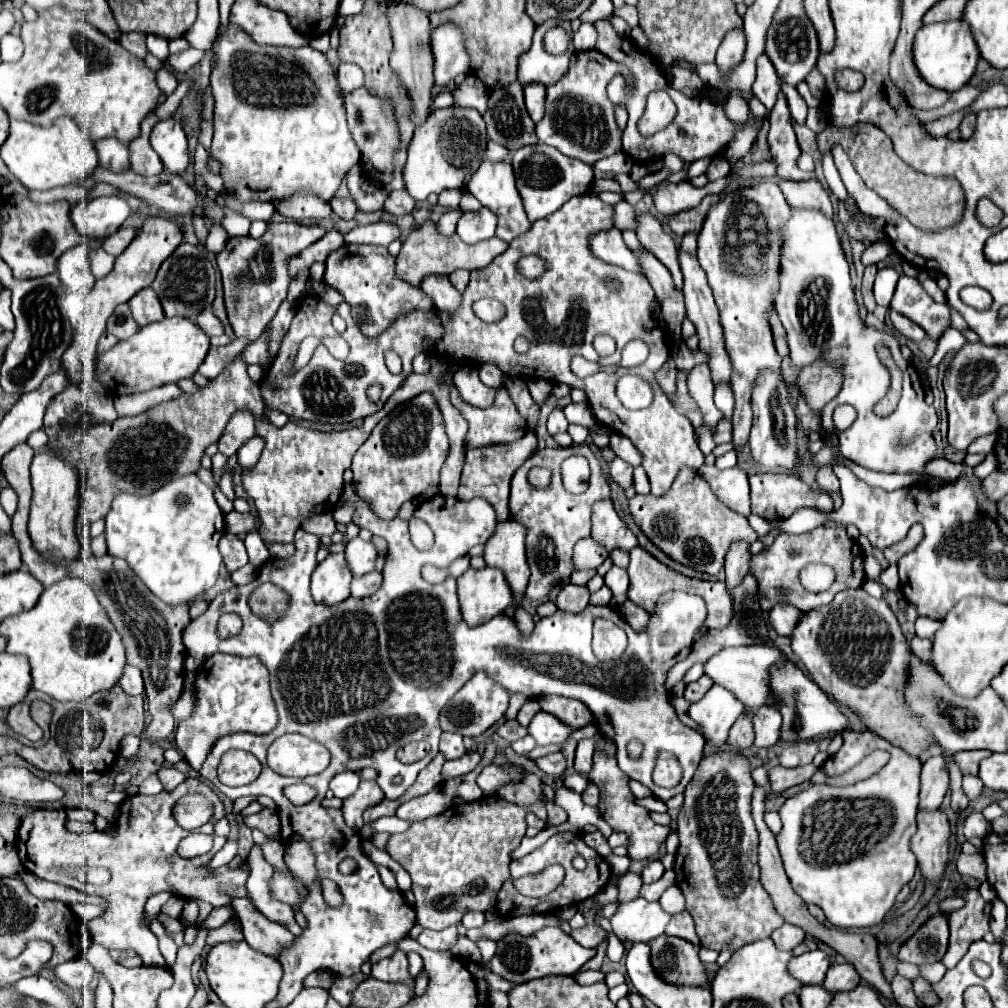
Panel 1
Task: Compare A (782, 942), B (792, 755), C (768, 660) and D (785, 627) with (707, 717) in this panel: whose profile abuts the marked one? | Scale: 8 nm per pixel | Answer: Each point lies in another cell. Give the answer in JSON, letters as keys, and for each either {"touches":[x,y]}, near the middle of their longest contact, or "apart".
{"A":"apart","B":"apart","C":{"touches":[733,692]},"D":"apart"}

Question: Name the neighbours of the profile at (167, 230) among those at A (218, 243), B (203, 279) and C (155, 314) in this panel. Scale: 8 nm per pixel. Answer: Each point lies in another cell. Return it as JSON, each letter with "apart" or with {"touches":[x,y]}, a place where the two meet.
{"A":"apart","B":{"touches":[163,261]},"C":{"touches":[138,292]}}

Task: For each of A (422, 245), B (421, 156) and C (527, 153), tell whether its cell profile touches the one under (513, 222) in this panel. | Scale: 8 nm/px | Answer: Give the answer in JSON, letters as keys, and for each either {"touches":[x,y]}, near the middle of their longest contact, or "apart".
{"A":{"touches":[502,238]},"B":{"touches":[473,173]},"C":{"touches":[518,192]}}

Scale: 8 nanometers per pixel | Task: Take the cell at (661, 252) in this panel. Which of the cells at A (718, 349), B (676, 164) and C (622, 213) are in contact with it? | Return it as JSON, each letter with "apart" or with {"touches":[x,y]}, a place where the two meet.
{"A":{"touches":[680,269]},"B":"apart","C":{"touches":[636,222]}}

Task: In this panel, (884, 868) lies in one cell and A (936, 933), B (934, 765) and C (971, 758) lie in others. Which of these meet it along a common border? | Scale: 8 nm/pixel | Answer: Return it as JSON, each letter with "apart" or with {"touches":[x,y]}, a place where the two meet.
{"A":"apart","B":{"touches":[919,787]},"C":"apart"}

